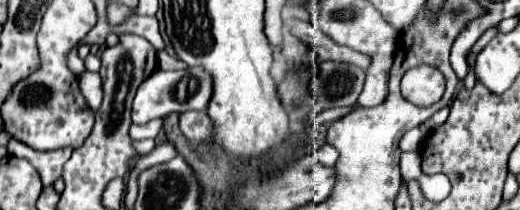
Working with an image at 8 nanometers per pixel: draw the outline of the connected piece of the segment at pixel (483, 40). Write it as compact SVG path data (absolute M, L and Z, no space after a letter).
M492 26L492 28L488 28L480 38L478 38L478 42L476 42L476 46L472 48L472 54L470 54L470 62L472 62L472 66L474 66L474 58L476 58L476 54L494 38L498 34L498 26Z

